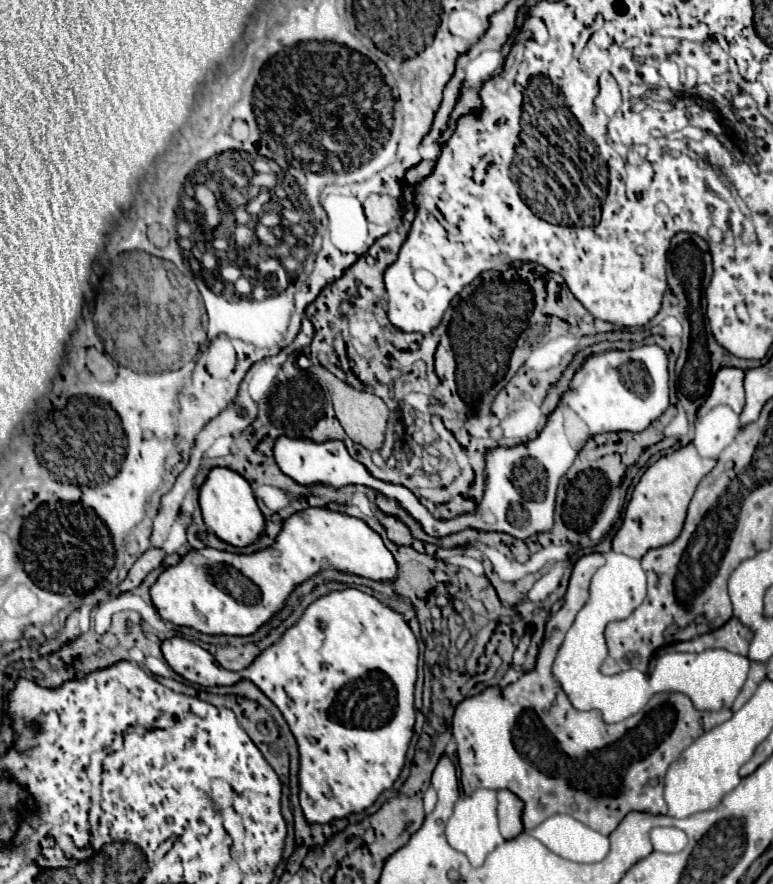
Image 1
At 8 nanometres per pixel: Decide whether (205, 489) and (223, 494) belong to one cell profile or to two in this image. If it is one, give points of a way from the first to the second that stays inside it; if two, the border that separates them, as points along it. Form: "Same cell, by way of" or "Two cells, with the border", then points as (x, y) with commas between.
Same cell, by way of (210, 484)

